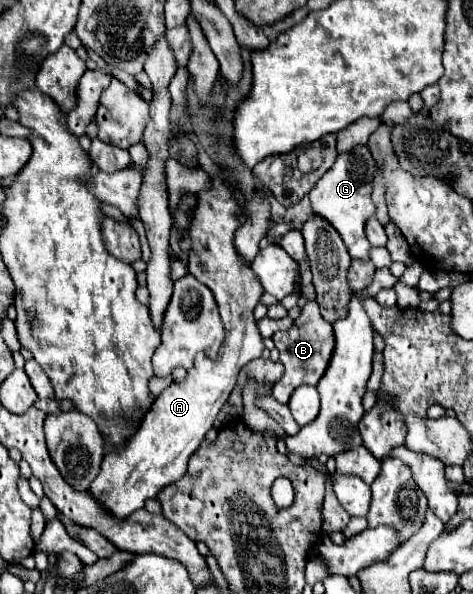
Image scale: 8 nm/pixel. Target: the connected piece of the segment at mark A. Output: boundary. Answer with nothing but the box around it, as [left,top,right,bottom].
[89,176,265,518]

